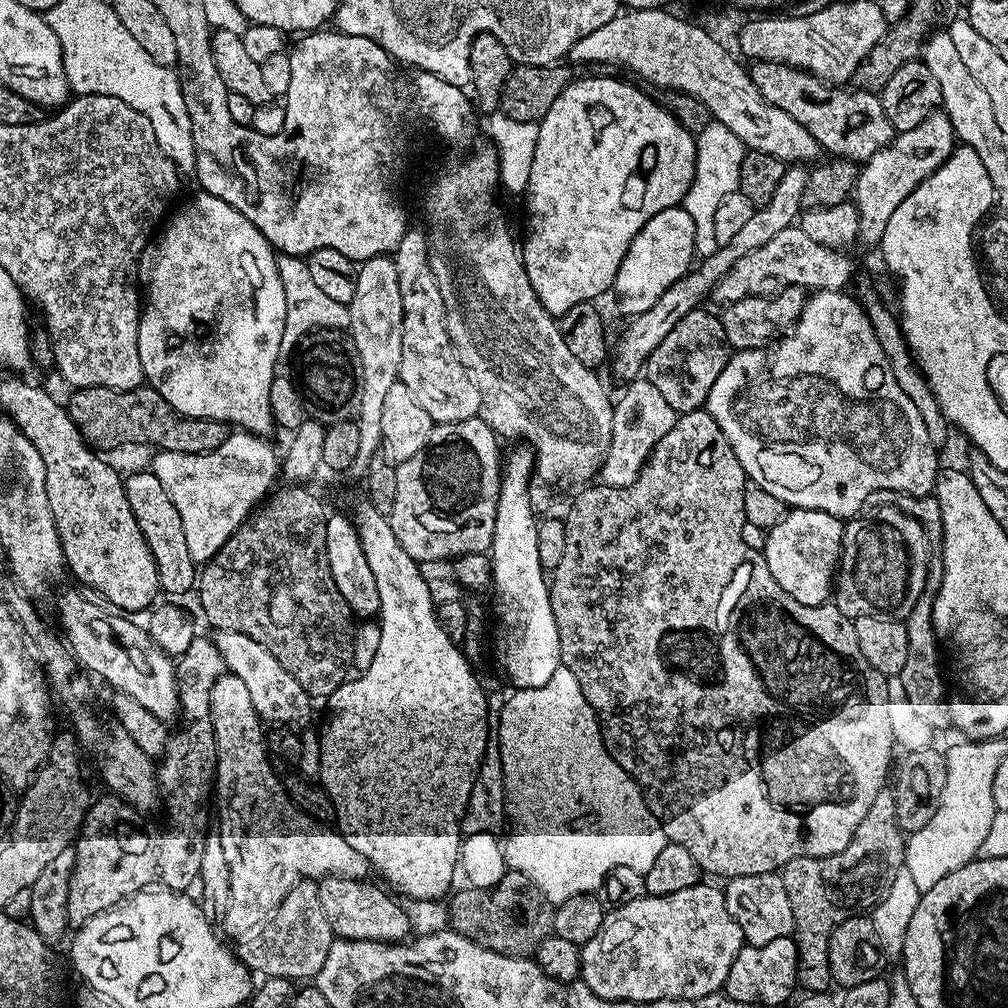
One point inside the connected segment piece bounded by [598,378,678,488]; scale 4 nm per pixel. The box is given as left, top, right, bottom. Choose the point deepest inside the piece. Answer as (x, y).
(641, 418)

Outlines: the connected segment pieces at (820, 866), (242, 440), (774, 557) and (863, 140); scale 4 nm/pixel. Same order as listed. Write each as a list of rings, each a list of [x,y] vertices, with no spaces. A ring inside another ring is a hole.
[[[885,790],[874,798],[866,818],[858,822],[854,838],[846,850],[829,856],[794,858],[782,870],[790,910],[794,910],[794,939],[798,950],[796,979],[805,993],[828,992],[833,987],[828,969],[828,943],[834,926],[849,914],[871,910],[886,898],[894,878],[904,867],[906,833],[899,828],[895,798]],[[865,908],[865,909],[864,909]]]
[[[243,430],[233,431],[226,438],[226,442],[222,442],[222,446],[218,446],[218,450],[213,452],[203,452],[200,456],[194,454],[182,454],[181,452],[161,452],[155,453],[156,457],[153,458],[150,464],[150,470],[158,478],[158,482],[162,482],[162,486],[166,486],[166,494],[170,494],[170,502],[174,502],[175,508],[178,510],[178,515],[182,517],[182,530],[186,530],[186,546],[190,550],[190,558],[196,561],[197,565],[203,566],[208,563],[213,557],[218,554],[227,540],[229,540],[240,528],[240,525],[252,515],[254,509],[273,491],[276,476],[278,480],[278,452],[268,445],[269,441],[262,436],[254,436],[250,432]]]
[[[792,508],[785,511],[778,526],[767,529],[762,543],[766,566],[774,574],[774,582],[802,606],[829,603],[834,592],[834,577],[840,563],[840,547],[844,537],[845,521],[834,514],[809,508]]]
[[[757,60],[751,65],[754,86],[778,110],[786,110],[794,122],[802,122],[820,143],[825,153],[842,160],[863,162],[878,154],[892,141],[894,129],[882,102],[875,92],[861,92],[848,86],[833,86],[810,72],[802,72],[789,64]]]

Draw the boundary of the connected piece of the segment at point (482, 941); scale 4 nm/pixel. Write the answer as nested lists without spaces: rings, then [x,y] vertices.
[[[505,871],[504,877],[489,888],[464,886],[461,892],[453,891],[448,904],[448,920],[452,931],[470,938],[478,946],[503,956],[531,957],[536,947],[553,935],[552,914],[554,905],[526,878],[526,874]]]

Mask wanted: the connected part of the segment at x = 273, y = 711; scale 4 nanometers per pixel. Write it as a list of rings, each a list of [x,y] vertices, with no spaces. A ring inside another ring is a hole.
[[[217,631],[215,635],[214,643],[222,654],[225,669],[231,675],[242,678],[246,690],[250,693],[250,702],[261,721],[274,726],[302,726],[308,722],[306,720],[314,704],[312,697],[260,642],[237,632]]]

